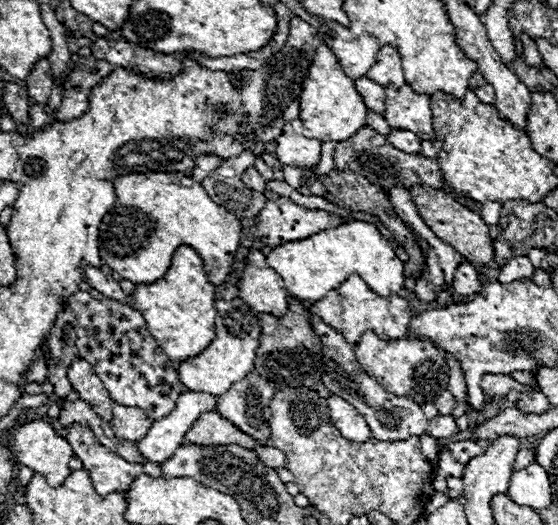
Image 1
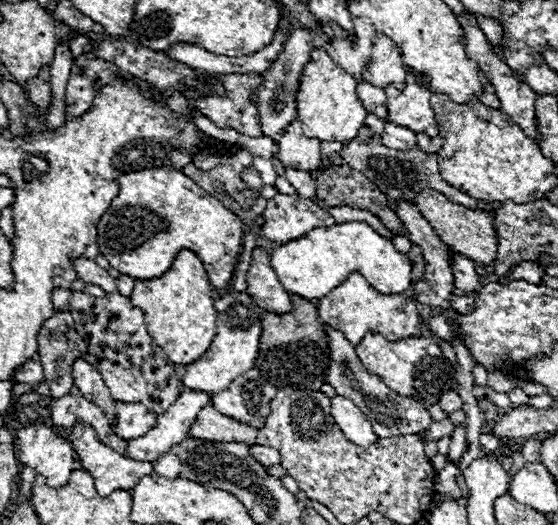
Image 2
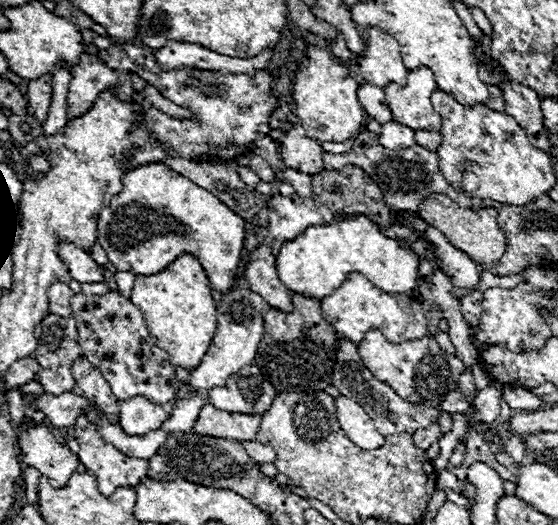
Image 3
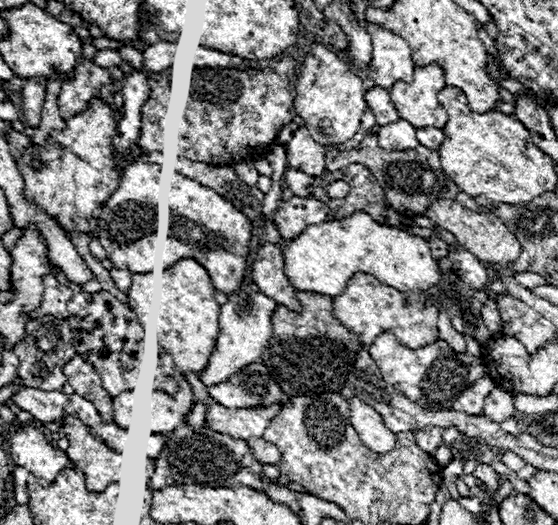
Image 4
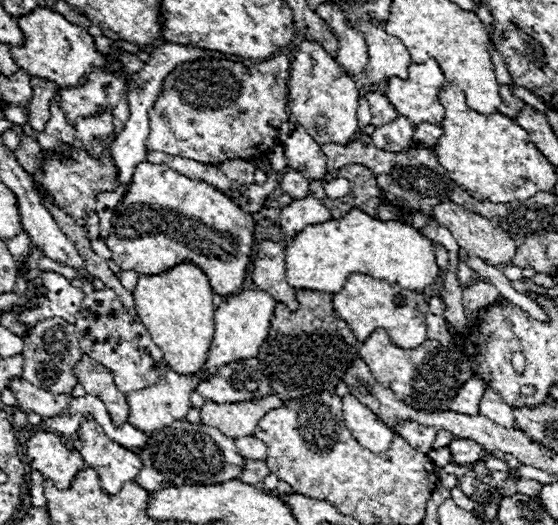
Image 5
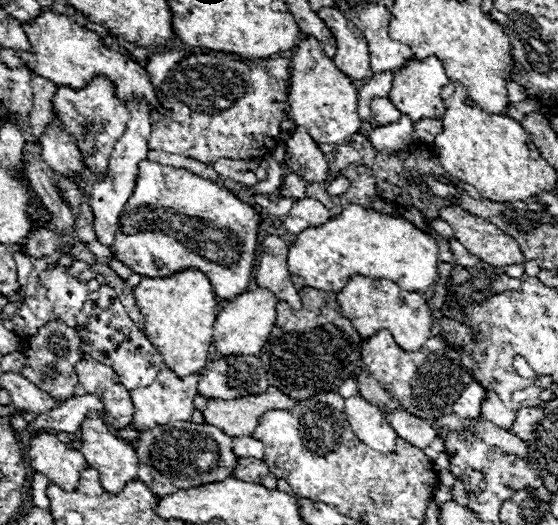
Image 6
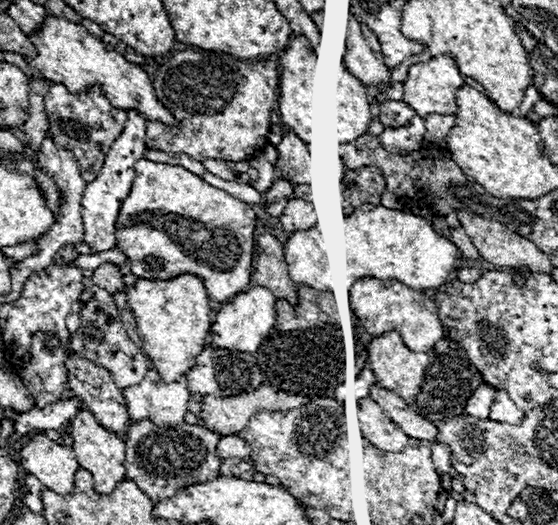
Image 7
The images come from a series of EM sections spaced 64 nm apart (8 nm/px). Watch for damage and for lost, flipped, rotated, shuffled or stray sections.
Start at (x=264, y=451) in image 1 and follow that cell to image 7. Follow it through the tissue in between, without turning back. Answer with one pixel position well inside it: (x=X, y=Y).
(x=231, y=447)

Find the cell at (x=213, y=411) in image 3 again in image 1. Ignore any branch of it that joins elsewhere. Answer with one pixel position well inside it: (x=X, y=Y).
(x=212, y=430)

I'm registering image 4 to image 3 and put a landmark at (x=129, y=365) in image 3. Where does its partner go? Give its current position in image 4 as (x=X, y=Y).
(x=122, y=364)

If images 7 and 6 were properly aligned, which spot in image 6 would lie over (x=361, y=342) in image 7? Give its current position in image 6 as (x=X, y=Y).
(x=358, y=342)

